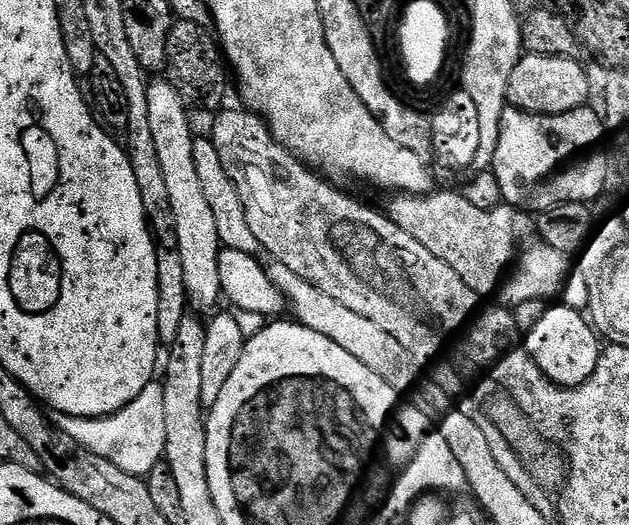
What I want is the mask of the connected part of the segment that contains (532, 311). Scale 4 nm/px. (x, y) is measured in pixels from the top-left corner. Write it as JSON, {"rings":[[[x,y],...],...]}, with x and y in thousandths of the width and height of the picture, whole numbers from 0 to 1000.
{"rings":[[[862,575],[828,579],[820,589],[824,623],[833,634],[836,672],[847,682],[865,714],[890,739],[919,739],[948,705],[954,676],[951,640],[938,627],[927,596],[892,575],[870,583]]]}

